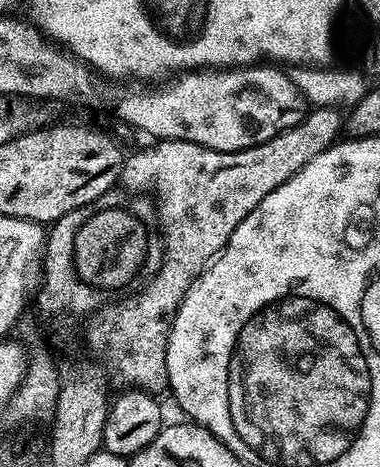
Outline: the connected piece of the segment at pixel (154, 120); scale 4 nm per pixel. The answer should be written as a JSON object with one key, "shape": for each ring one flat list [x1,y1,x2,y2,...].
{"shape":[[209,66,203,70,188,70,164,89,132,88,116,104,121,121,132,125,137,133,145,132,148,138,185,140,219,152,237,152,258,146,302,122,306,114,303,93,287,71,279,72,276,66]]}

